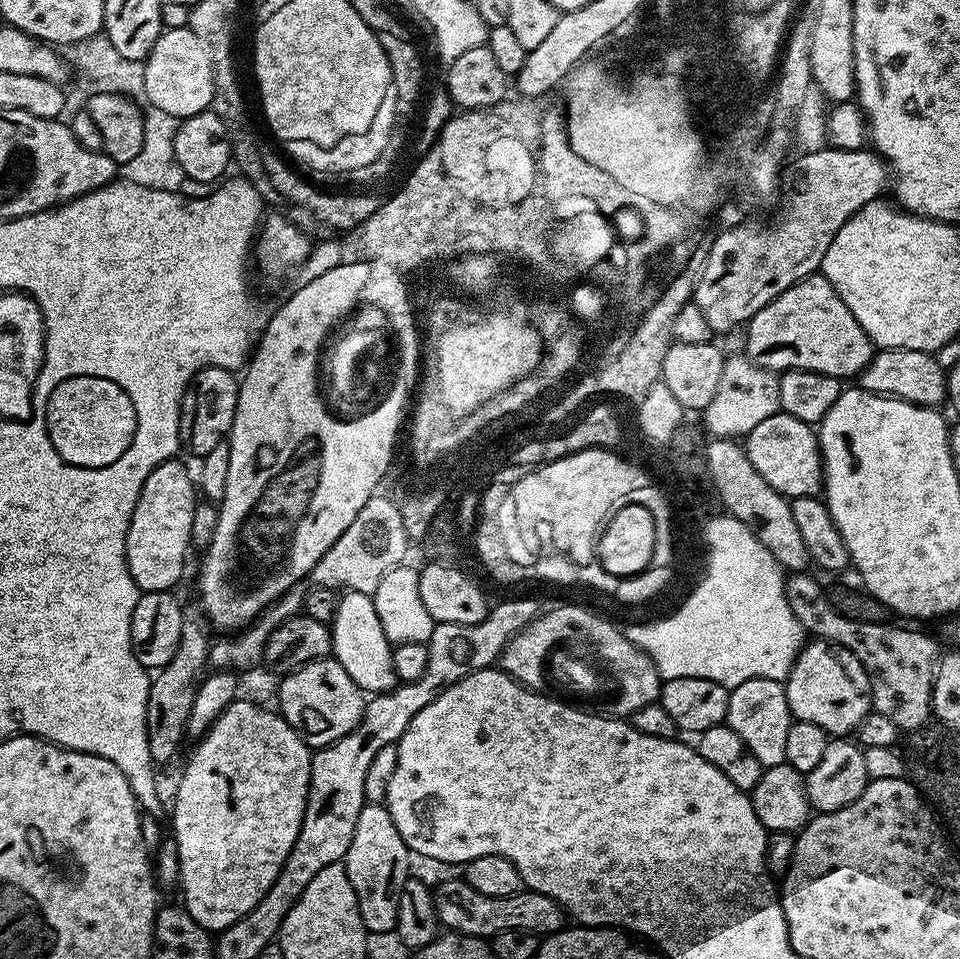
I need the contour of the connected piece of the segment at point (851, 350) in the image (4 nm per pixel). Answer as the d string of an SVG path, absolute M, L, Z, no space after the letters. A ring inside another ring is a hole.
M822 274L808 276L805 280L798 281L790 290L786 290L774 302L770 302L746 325L748 337L744 340L743 351L748 359L753 360L758 366L774 373L793 372L806 370L818 374L830 374L837 378L844 376L859 377L860 371L871 362L874 355L872 339L858 326L858 318L850 314L846 302L838 298L834 286L830 286L828 279Z

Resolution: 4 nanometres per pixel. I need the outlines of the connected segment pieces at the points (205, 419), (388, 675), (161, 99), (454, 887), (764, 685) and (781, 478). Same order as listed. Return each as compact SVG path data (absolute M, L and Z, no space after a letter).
M197 368L194 378L188 383L188 389L180 403L180 443L183 451L189 452L195 458L202 458L214 450L214 446L225 443L226 437L231 433L234 414L238 410L238 394L240 393L240 380L237 373L231 368Z
M344 592L336 601L336 613L330 625L332 656L354 678L354 682L366 694L379 694L395 688L398 681L392 665L393 645L389 644L378 622L378 610L367 592Z
M164 28L150 54L142 61L145 68L147 103L176 117L209 111L214 98L214 74L206 46L189 28Z
M457 878L457 880L446 881L440 889L437 887L434 895L436 913L441 925L449 932L461 932L467 936L490 938L498 934L498 930L519 928L537 934L551 934L561 931L566 924L566 913L558 902L554 902L546 894L538 894L531 890L521 890L515 896L494 898L486 894L478 894L478 890L471 888L467 880Z
M754 678L742 682L737 688L731 689L728 694L728 709L726 723L746 746L750 746L750 754L758 758L763 768L773 768L786 761L786 734L790 734L790 726L794 717L784 684L770 678Z
M777 414L754 426L746 437L746 451L754 470L786 497L820 496L824 482L824 459L820 457L820 438L813 425L793 416Z

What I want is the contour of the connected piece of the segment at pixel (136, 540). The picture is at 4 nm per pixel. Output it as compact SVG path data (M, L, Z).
M173 458L162 462L150 474L150 478L146 478L126 534L128 569L141 593L175 589L184 572L184 559L190 553L190 522L194 522L198 488L193 473L191 476L187 466L178 461Z

